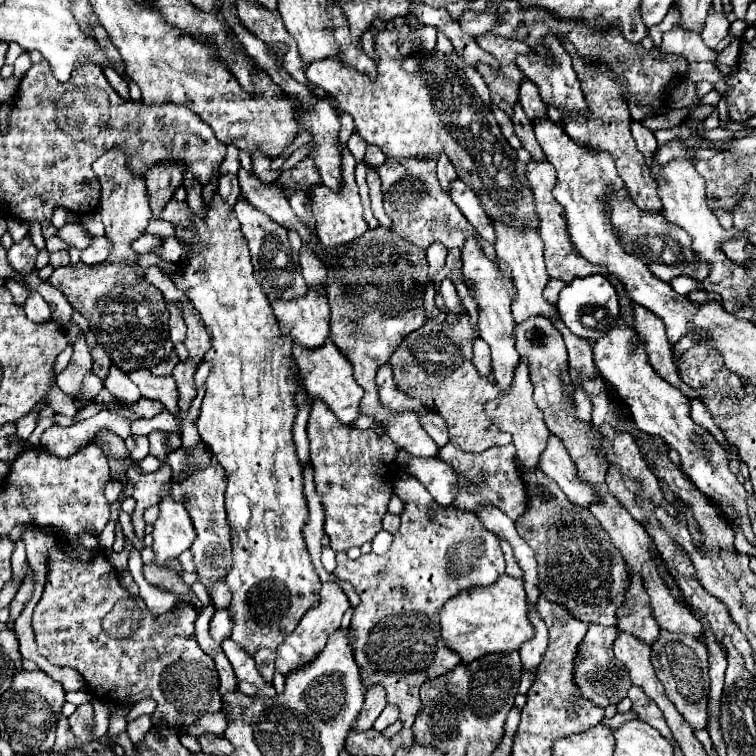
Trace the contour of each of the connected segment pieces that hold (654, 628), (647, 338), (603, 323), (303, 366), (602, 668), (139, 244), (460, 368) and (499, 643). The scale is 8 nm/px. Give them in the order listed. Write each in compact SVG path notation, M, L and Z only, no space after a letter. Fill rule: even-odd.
M632 575L630 584L624 605L618 608L618 628L652 646L660 638L660 628L650 614L648 594L642 590L642 579L639 576ZM625 607L628 607L627 613Z
M634 306L634 320L636 320L636 328L644 340L644 346L646 346L646 354L648 354L648 360L650 360L650 366L666 380L666 382L672 382L676 388L680 388L684 392L684 396L692 398L692 400L700 400L700 394L692 388L688 388L678 372L676 372L676 366L674 366L674 360L672 360L672 344L668 342L666 338L666 332L664 332L664 322L648 312L646 308L642 306Z
M592 274L580 280L572 280L568 286L562 288L560 298L556 302L558 314L564 320L564 324L580 338L586 338L590 342L602 338L608 330L616 328L618 324L618 296L612 284L608 284L608 280L600 274Z
M332 340L326 342L326 346L316 348L316 350L304 350L300 346L294 348L294 358L302 374L302 384L306 392L312 398L320 398L322 402L328 404L328 408L340 418L342 424L354 426L356 418L360 416L360 400L364 396L364 390L356 384L354 380L354 370L350 360L336 348Z
M590 624L588 626L588 634L582 640L580 648L578 648L578 656L576 656L576 668L574 668L574 680L582 692L584 698L592 700L594 704L606 708L610 702L618 704L622 698L626 698L632 682L628 676L628 670L624 668L624 664L620 664L620 660L616 660L614 652L612 652L612 644L618 636L618 628L602 628L598 624Z
M144 234L140 240L136 240L132 246L138 254L144 254L144 252L158 252L160 250L160 244L162 244L162 238L160 236L152 236L152 234Z
M460 314L456 324L434 324L426 322L416 332L408 334L400 348L392 354L390 366L394 370L396 388L406 396L420 398L424 406L434 408L444 416L450 442L462 450L484 452L490 446L506 446L512 442L512 436L500 432L492 422L484 420L484 404L494 400L500 394L496 384L490 384L486 378L480 378L472 364L472 340L474 332L468 322L468 314Z
M504 574L490 586L472 586L464 592L458 592L458 596L452 596L440 608L440 632L446 648L458 652L462 662L470 664L484 654L508 654L518 650L524 640L530 640L534 626L526 616L526 594L522 584L524 582L520 578Z

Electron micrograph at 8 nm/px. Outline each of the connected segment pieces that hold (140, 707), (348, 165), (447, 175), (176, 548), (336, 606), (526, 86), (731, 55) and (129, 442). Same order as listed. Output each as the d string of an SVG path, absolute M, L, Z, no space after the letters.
M140 700L140 702L136 702L134 708L130 710L128 722L134 720L134 718L138 718L138 716L142 716L142 714L152 714L154 710L156 710L156 702L154 702L154 700Z
M344 114L340 118L340 122L342 122L340 142L344 146L344 150L342 150L342 188L340 188L340 192L334 192L334 190L320 184L308 192L310 208L312 208L312 214L316 218L316 236L326 248L334 248L336 244L346 244L346 242L354 240L356 236L362 236L368 230L368 226L362 218L362 204L360 204L360 196L358 196L358 186L354 182L356 162L354 162L354 156L350 154L350 150L346 148L346 140L350 138L350 134L354 130L354 120L352 120L352 116Z
M442 154L440 160L438 160L438 180L440 180L440 186L442 186L446 192L450 192L450 182L456 180L456 178L458 178L458 176L456 176L456 172L454 172L454 166L452 166L450 160L446 158L446 154Z
M170 494L162 496L160 516L154 522L154 554L156 564L164 566L166 560L178 558L188 550L196 538L196 530L188 516L188 510L182 502L176 502Z
M324 582L322 584L322 590L320 590L320 602L318 606L310 608L304 618L300 620L300 624L296 626L296 630L288 636L288 640L284 640L280 646L278 646L278 660L276 660L276 670L282 674L282 676L288 676L290 672L294 670L300 670L304 668L304 664L310 664L322 650L324 650L324 644L328 640L328 636L340 628L340 620L342 620L342 614L346 612L346 608L350 606L346 594L338 588L338 584L334 582Z
M524 80L520 84L520 104L532 122L536 122L536 116L548 118L548 106L540 100L536 84L532 84L530 80Z
M734 40L730 46L726 46L726 48L720 52L718 64L726 64L726 66L734 68L734 66L738 64L738 52L740 52L740 40Z
M132 434L126 438L126 448L130 450L130 458L134 462L138 462L138 460L148 456L148 438Z

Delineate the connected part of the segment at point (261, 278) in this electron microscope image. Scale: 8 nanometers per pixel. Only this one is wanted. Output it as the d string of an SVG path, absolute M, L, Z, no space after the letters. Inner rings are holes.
M246 200L236 202L236 218L242 224L242 232L244 238L248 240L250 246L250 256L252 256L252 264L254 264L254 276L258 280L258 284L262 286L262 292L268 294L268 300L294 300L304 296L304 292L308 290L300 264L298 264L298 256L292 252L290 242L288 242L288 230L280 224L276 224L274 220L270 220L268 216L264 216L260 210L252 208L252 204L248 204Z

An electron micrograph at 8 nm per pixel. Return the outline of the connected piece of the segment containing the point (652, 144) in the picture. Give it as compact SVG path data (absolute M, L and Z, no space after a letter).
M632 122L632 136L634 136L634 140L636 140L636 146L638 146L638 150L646 156L646 158L650 158L654 152L656 152L656 148L658 148L658 142L656 142L656 138L654 138L654 132L652 130L648 130L648 128L644 128L640 122Z

